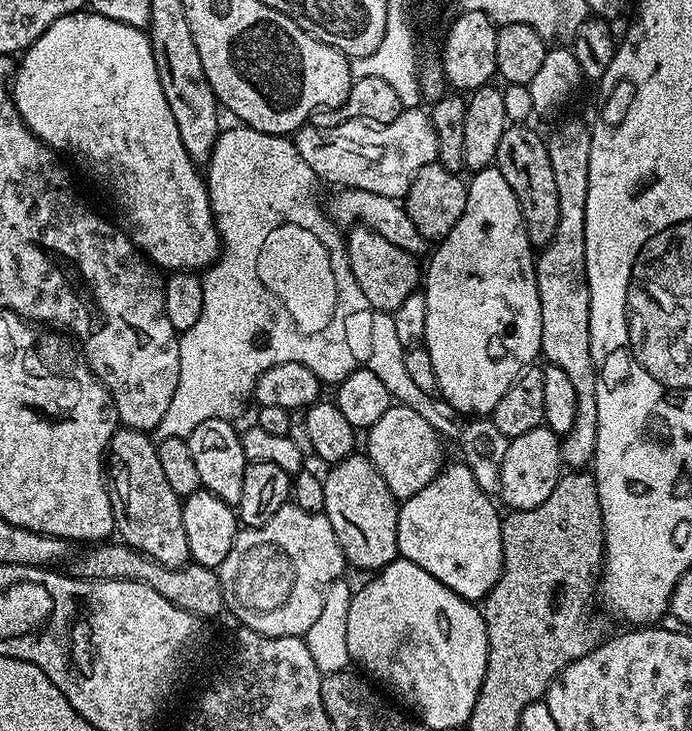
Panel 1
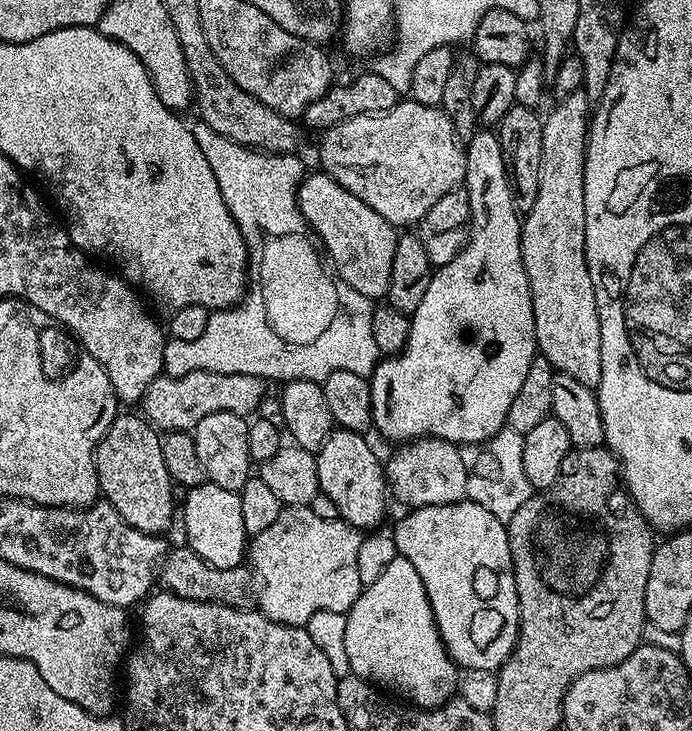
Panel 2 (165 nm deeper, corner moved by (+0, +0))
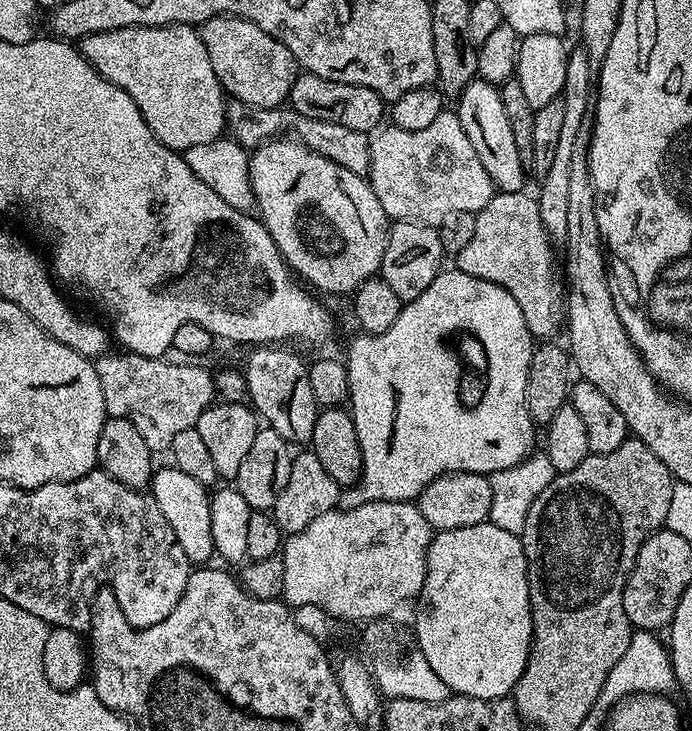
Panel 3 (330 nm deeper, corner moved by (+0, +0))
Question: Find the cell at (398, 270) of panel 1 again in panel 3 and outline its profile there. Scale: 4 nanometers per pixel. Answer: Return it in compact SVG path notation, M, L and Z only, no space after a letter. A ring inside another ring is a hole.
M275 138L261 144L249 155L248 177L252 180L258 218L266 226L270 238L274 238L289 269L301 281L312 283L313 289L321 288L324 292L352 294L362 282L379 273L390 221L382 210L382 202L378 202L371 184L363 175L351 173L338 162L308 149L296 138Z

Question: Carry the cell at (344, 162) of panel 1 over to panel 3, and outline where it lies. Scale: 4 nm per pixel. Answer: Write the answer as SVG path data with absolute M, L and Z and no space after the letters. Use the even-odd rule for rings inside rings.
M445 110L438 114L438 118L434 118L434 122L430 122L430 126L426 126L426 130L402 130L395 126L384 126L379 129L371 137L369 146L369 168L366 179L371 184L374 194L378 198L378 202L382 202L382 210L387 214L389 221L395 222L414 222L415 224L431 224L439 226L446 218L446 214L454 214L455 212L481 212L486 206L486 202L490 202L490 198L494 195L492 187L492 179L490 174L486 174L486 166L482 166L482 161L478 159L478 154L474 150L474 145L470 143L470 138L466 138L466 130L462 130L462 122L455 111Z

